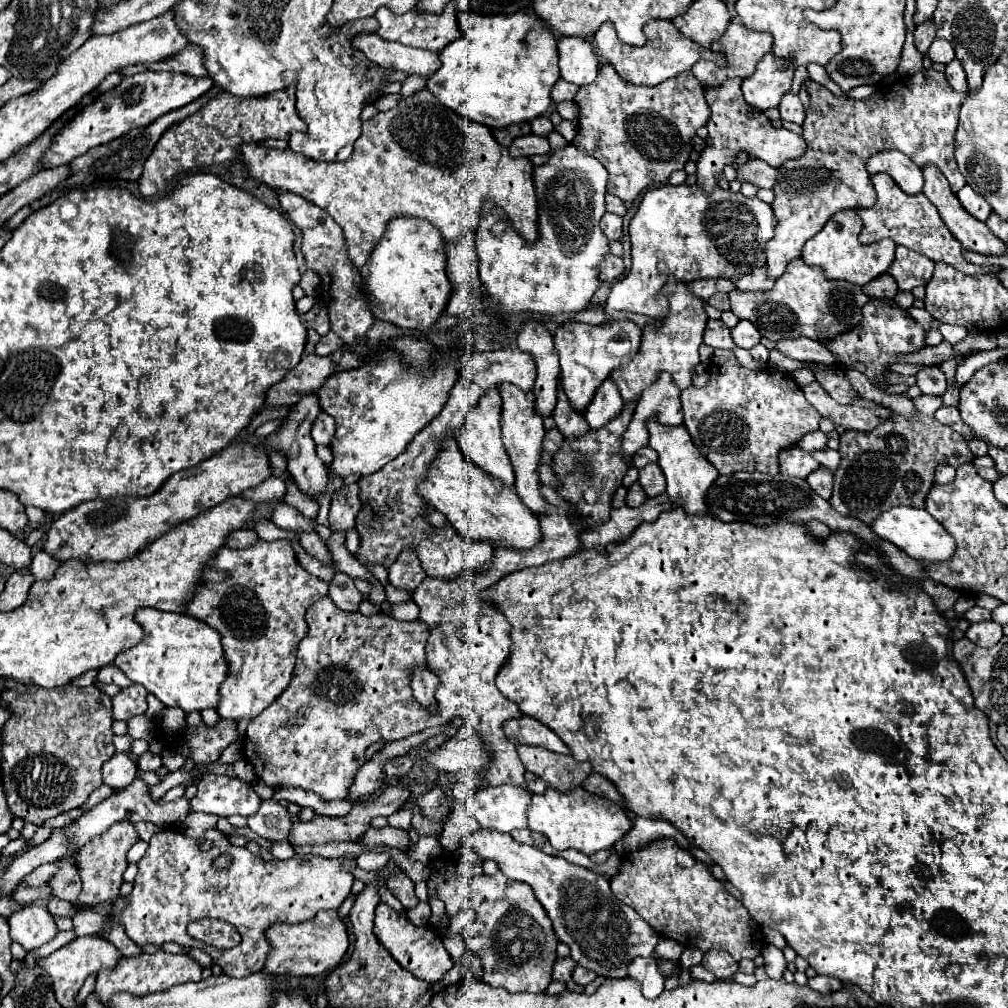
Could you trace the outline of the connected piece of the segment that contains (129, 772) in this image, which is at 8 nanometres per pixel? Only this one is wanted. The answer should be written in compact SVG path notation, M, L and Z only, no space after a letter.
M115 753L103 763L103 783L109 787L127 787L137 777L137 765L127 753Z

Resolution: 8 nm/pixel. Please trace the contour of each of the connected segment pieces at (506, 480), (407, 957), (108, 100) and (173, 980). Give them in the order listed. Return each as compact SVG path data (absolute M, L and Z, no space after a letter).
M499 391L485 393L483 399L477 405L479 407L473 409L473 413L469 415L469 419L465 421L465 425L457 433L457 443L463 449L463 453L479 469L483 469L491 477L499 479L503 487L513 487L515 485L515 473L513 473L509 455L507 455L507 451L503 447L503 441L501 441L501 397L499 397Z
M379 903L375 909L375 935L403 969L411 971L415 977L427 983L441 981L443 975L453 967L453 961L445 951L441 937L429 925L415 927L413 923L407 921L405 913L397 913L387 903Z
M137 73L131 77L125 77L113 91L107 91L101 95L95 103L85 107L81 115L73 117L55 137L49 151L45 151L43 163L45 167L51 165L67 165L71 159L85 155L89 149L97 145L105 145L121 135L125 135L131 129L147 127L161 115L175 111L179 107L185 107L187 103L199 99L203 93L207 93L213 87L213 79L209 77L193 77L185 73Z
M157 951L153 955L141 953L139 957L121 959L119 965L113 971L101 971L97 975L95 983L95 995L97 999L109 1007L109 1001L115 993L131 993L131 995L149 995L149 993L161 993L171 989L173 985L181 985L187 981L199 981L201 979L201 965L193 961L189 955L173 955L167 951Z

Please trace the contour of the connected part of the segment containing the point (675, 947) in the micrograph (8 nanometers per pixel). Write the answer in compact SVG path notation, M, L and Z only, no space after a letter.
M661 937L655 948L655 955L661 959L678 962L683 952L683 947L673 939Z

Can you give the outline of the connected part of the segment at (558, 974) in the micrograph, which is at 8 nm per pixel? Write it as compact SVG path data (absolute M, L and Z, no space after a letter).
M571 957L557 959L557 961L555 961L555 967L553 967L553 981L561 981L561 983L571 981L571 973L573 973L575 965L577 965L577 963L573 963Z

